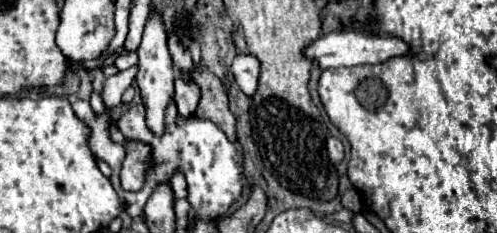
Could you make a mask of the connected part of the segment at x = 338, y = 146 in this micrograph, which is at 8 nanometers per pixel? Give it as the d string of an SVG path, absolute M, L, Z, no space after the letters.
M329 137L329 139L327 139L327 153L329 153L329 159L331 159L333 163L341 163L343 157L345 157L343 143L341 143L337 137Z

